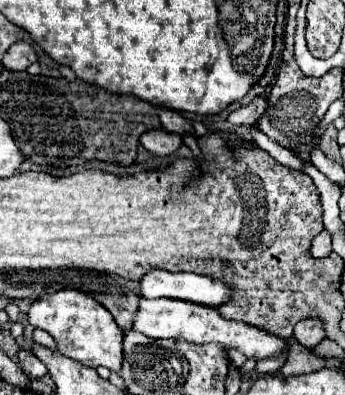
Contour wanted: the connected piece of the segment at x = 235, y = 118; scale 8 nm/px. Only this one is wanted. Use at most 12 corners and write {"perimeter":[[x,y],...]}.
{"perimeter":[[257,98],[247,108],[231,112],[233,126],[251,128],[257,126],[267,100]]}

